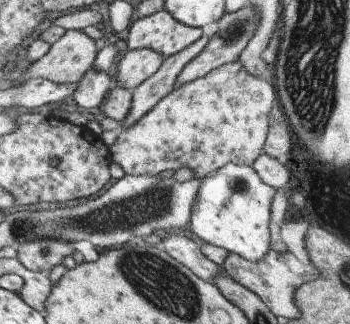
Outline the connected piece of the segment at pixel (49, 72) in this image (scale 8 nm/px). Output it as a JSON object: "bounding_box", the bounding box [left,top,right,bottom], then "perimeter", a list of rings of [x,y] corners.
{"bounding_box":[18,29,98,85],"perimeter":[[[69,29],[58,41],[50,45],[48,53],[44,57],[30,63],[28,69],[19,75],[18,79],[42,78],[58,83],[58,85],[70,85],[78,83],[97,59],[98,47],[95,39],[92,39],[81,30]]]}

